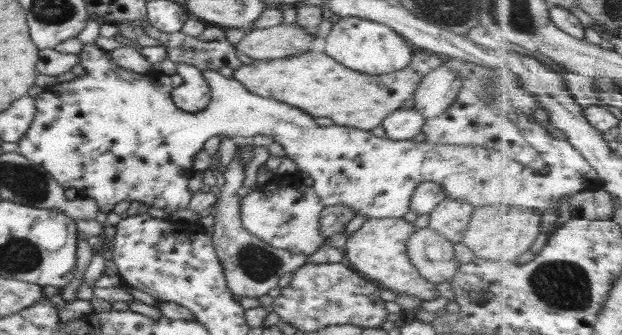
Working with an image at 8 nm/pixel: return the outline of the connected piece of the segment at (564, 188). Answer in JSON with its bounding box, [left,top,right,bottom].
[16,45,605,219]

